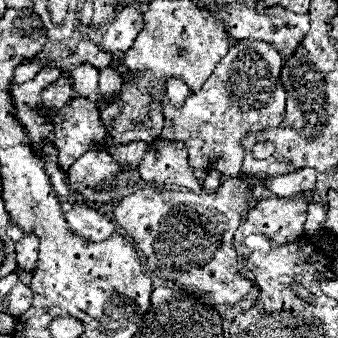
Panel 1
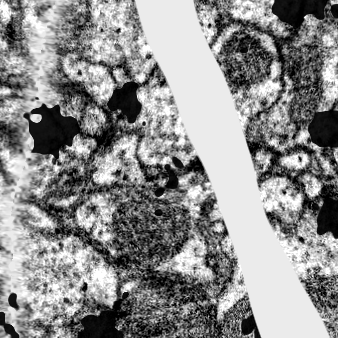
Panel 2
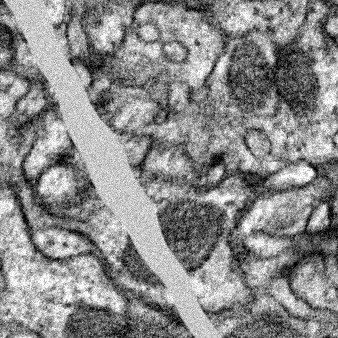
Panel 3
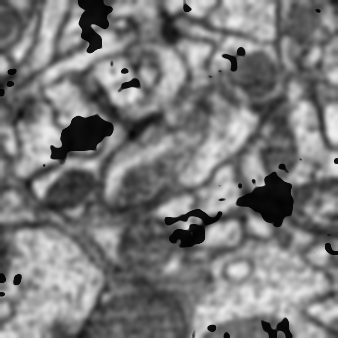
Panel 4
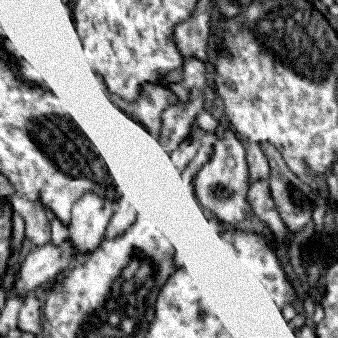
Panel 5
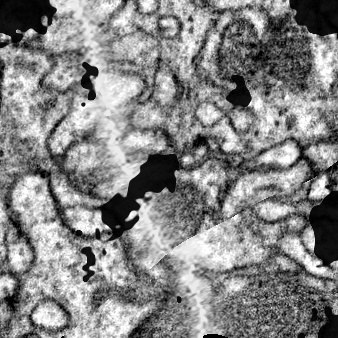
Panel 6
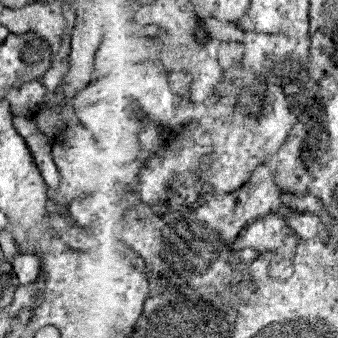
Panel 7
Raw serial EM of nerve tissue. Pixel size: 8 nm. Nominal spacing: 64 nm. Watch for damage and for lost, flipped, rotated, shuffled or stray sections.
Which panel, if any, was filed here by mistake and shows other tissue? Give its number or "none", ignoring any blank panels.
5

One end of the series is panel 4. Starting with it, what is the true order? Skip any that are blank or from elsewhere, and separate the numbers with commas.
4, 7, 2, 1, 3, 6

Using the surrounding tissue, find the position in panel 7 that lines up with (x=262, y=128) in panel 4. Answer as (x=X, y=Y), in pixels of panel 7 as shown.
(x=298, y=127)

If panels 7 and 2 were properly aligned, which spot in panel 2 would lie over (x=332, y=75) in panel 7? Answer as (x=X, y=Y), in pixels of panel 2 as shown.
(x=329, y=30)

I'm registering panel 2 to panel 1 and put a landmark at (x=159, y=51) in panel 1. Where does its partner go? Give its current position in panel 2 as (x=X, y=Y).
(x=99, y=49)

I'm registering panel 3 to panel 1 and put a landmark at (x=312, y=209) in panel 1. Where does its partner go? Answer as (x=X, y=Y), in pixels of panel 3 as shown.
(x=316, y=204)

